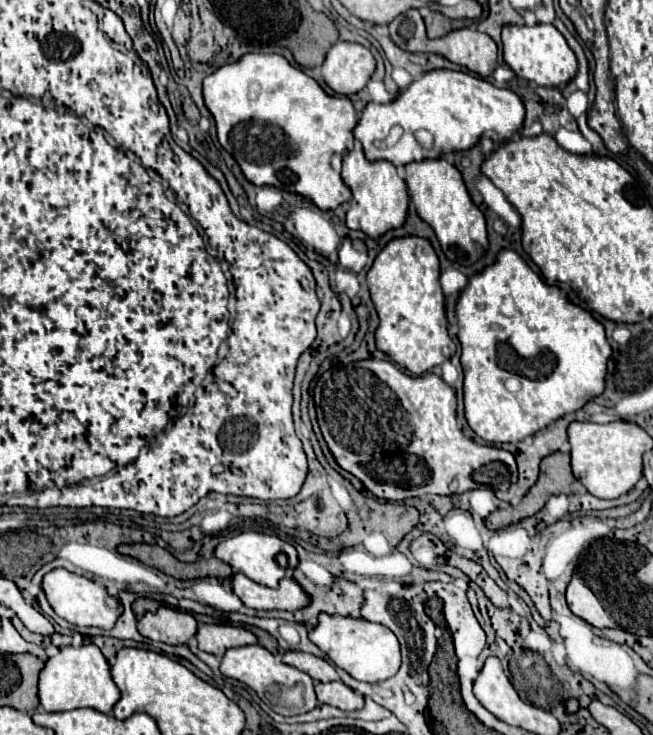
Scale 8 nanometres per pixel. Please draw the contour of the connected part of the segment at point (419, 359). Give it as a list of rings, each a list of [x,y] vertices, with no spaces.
[[[421,237],[393,239],[377,255],[367,273],[371,299],[381,321],[375,331],[377,349],[415,377],[431,371],[455,353],[455,343],[447,333],[439,273],[441,269],[435,249]]]

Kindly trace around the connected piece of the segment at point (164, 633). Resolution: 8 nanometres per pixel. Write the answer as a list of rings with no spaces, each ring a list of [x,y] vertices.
[[[161,607],[157,613],[147,613],[139,621],[139,633],[145,639],[161,641],[167,645],[185,645],[197,633],[197,621],[191,613]]]

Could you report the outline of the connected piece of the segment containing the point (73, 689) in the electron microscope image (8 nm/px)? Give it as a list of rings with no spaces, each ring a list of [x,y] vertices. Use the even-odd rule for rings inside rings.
[[[89,643],[83,647],[63,647],[55,657],[47,659],[45,669],[39,675],[39,699],[45,711],[71,711],[91,707],[101,713],[111,713],[121,693],[111,677],[111,667],[97,645]]]

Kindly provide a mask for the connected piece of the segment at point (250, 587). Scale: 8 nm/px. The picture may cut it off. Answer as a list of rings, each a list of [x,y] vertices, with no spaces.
[[[237,573],[231,579],[231,587],[235,595],[251,609],[297,611],[309,605],[311,601],[309,593],[295,579],[283,579],[279,583],[279,589],[269,589],[265,585],[251,581],[243,573]]]

